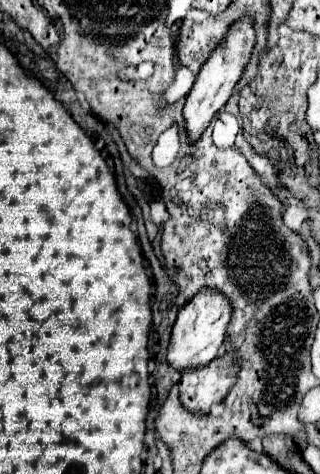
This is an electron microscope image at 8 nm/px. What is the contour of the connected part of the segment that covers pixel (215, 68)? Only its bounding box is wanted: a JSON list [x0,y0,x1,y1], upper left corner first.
[183,18,255,144]

